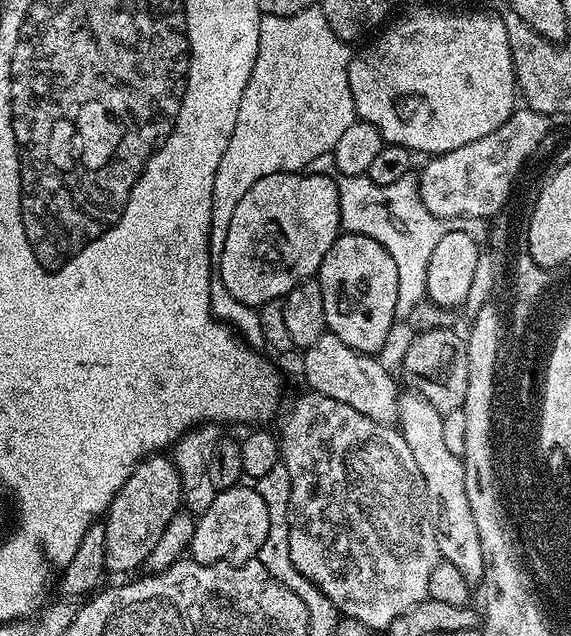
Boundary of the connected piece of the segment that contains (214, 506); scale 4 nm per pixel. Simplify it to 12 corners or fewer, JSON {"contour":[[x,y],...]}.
{"contour":[[255,486],[213,494],[195,563],[255,559],[270,530]]}

